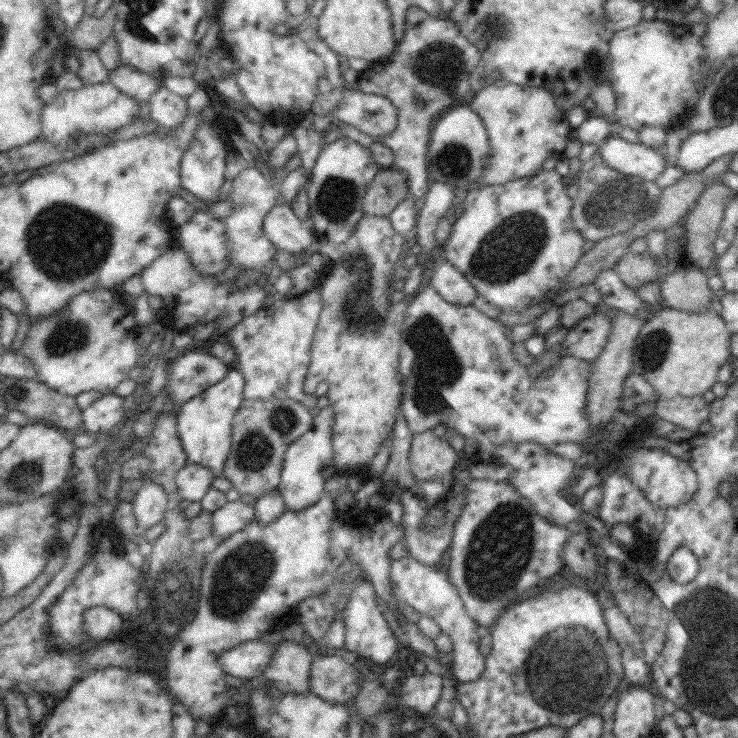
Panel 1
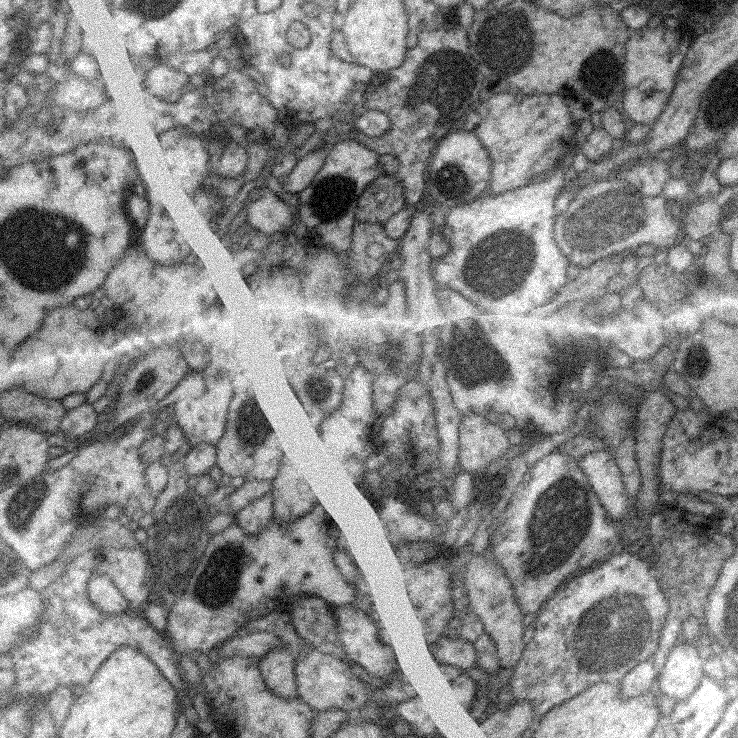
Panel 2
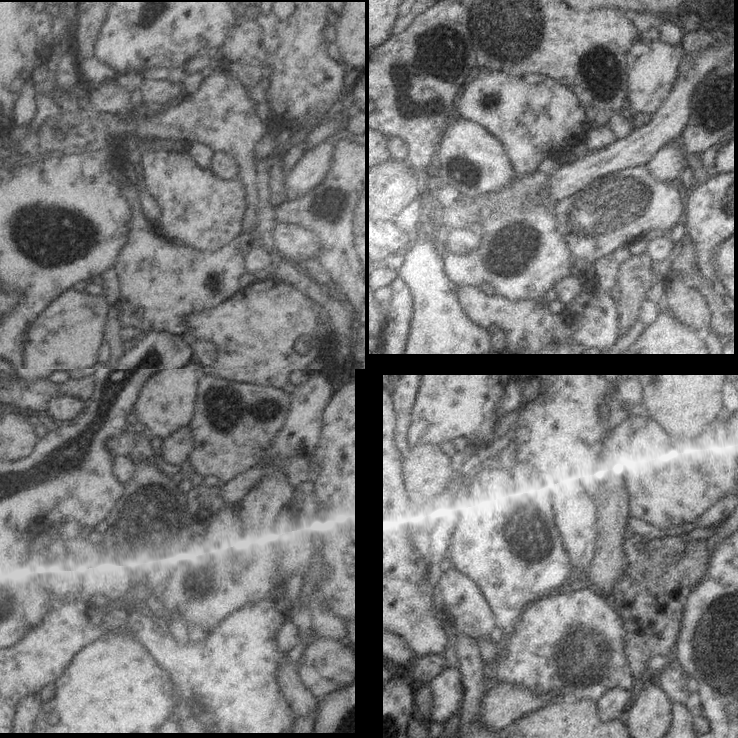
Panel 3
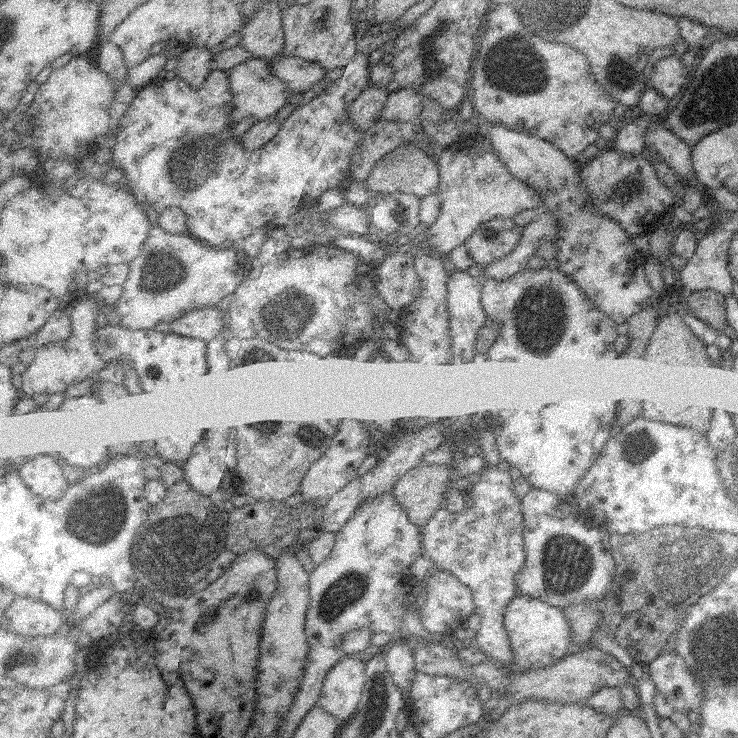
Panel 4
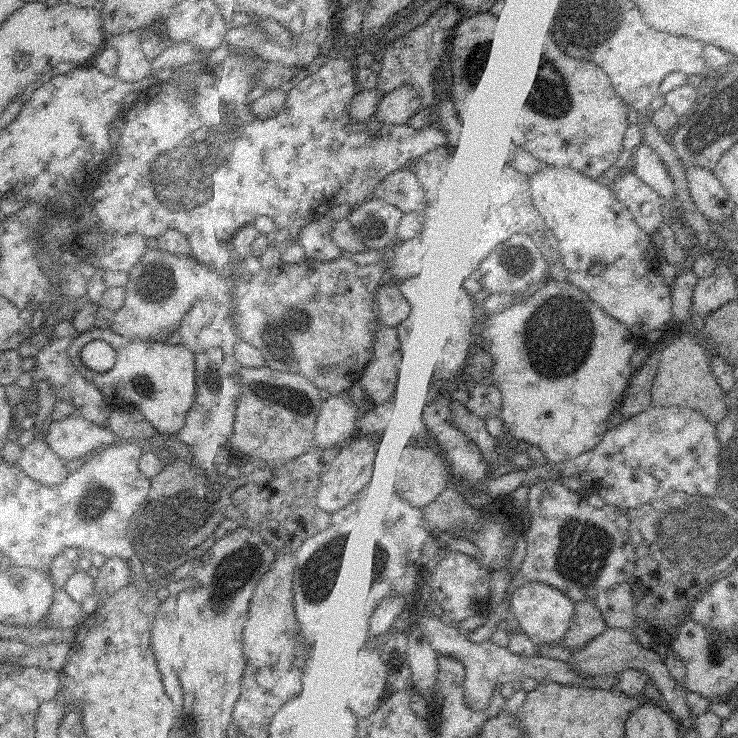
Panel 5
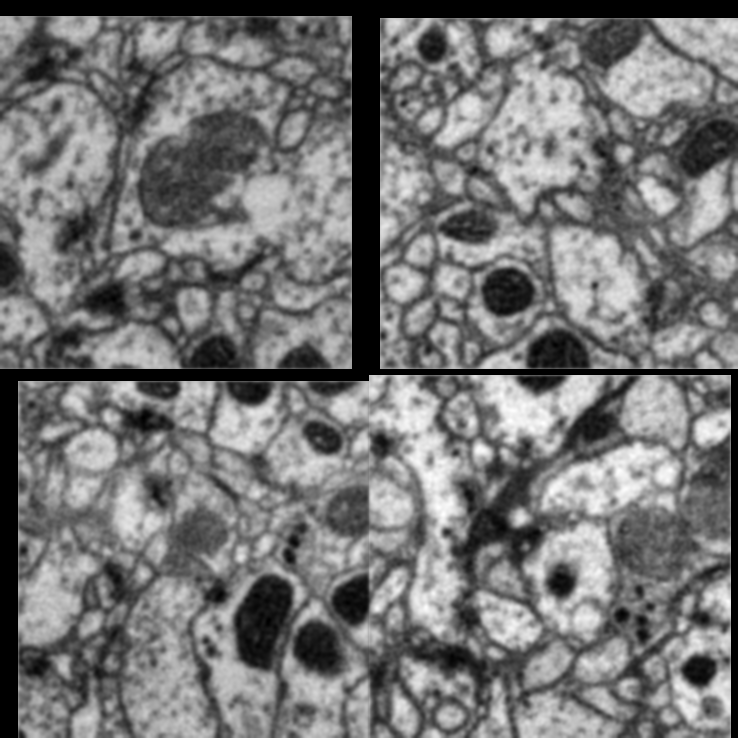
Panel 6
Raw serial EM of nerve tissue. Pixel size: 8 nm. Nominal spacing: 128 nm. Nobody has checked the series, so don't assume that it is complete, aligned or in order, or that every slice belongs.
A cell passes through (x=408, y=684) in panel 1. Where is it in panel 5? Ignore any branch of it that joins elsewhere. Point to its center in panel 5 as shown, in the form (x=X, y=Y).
(x=456, y=724)

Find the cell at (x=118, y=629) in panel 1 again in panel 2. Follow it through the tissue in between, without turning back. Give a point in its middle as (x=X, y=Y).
(x=107, y=597)

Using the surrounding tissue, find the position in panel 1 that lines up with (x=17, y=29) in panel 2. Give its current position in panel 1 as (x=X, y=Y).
(x=60, y=34)

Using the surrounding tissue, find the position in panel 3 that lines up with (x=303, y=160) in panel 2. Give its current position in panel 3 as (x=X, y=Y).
(x=292, y=171)

